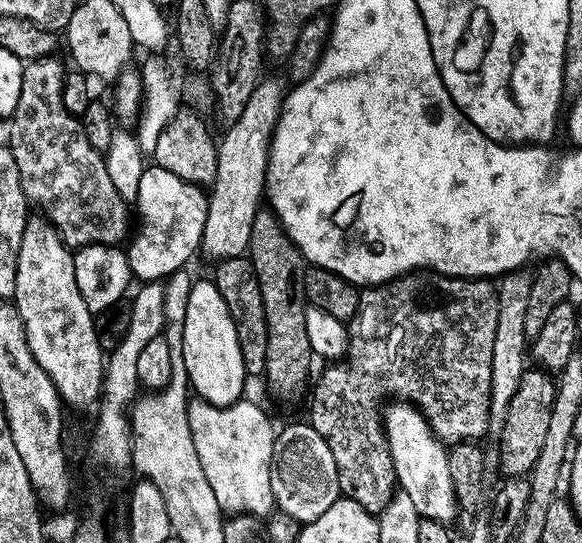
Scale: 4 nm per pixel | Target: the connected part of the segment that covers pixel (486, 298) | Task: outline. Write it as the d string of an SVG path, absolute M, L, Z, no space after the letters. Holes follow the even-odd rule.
M420 269L418 271L410 271L407 275L401 275L398 279L391 279L387 283L380 283L378 287L369 287L359 292L359 312L355 315L355 318L350 320L349 323L349 346L345 356L345 361L336 362L334 365L329 365L323 376L319 379L319 384L315 387L315 392L311 395L311 416L309 416L309 422L313 429L317 429L317 433L321 433L321 437L325 437L325 441L329 445L329 449L333 449L333 461L337 461L337 473L339 474L339 490L344 496L353 501L357 501L357 505L361 505L361 509L370 511L372 513L380 513L389 505L392 495L397 491L397 480L395 477L395 470L393 469L393 461L391 460L391 454L389 453L389 445L387 444L387 434L383 432L383 411L379 402L382 401L386 395L396 395L394 398L399 401L406 401L408 404L418 407L419 412L427 418L427 424L431 426L431 431L434 433L437 439L442 439L444 444L454 445L457 443L465 443L468 441L482 440L482 435L489 431L491 427L491 370L493 369L493 337L497 333L497 313L499 312L499 296L497 294L497 287L491 279L458 279L452 275L439 275L436 271L430 269ZM371 355L375 359L379 359L379 376L372 381L367 374L370 373L371 367L367 362L370 361Z

